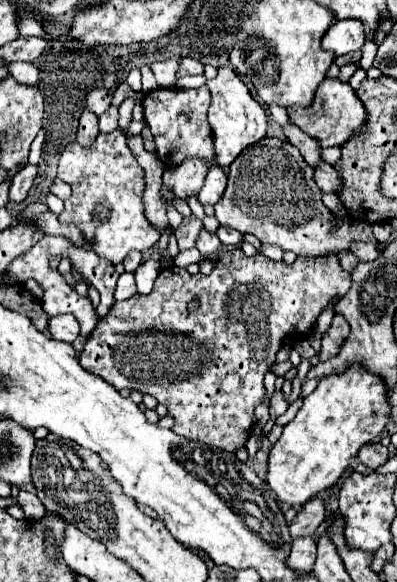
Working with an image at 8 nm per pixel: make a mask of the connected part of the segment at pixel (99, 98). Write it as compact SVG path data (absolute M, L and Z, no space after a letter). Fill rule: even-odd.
M94 89L88 93L88 109L96 115L102 115L108 107L110 107L110 101L112 101L112 91L110 89Z

